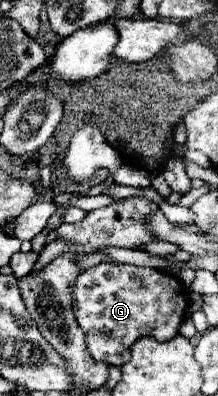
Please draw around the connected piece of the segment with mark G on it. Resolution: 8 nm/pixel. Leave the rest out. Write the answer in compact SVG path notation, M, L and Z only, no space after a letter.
M99 264L77 278L71 296L77 322L85 330L87 350L95 360L111 366L127 362L131 344L143 336L153 336L159 342L171 340L187 316L185 286L173 274L155 268Z

